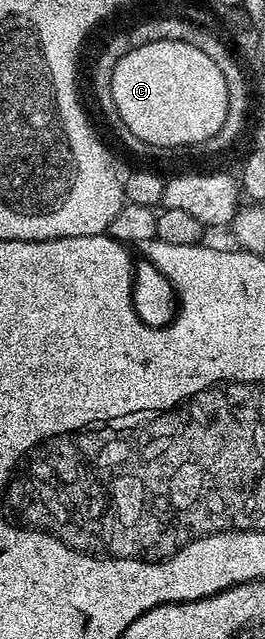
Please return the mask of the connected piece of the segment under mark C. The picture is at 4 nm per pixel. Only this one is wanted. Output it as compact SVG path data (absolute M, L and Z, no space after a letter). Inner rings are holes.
M149 39L145 42L135 43L133 48L116 62L115 68L112 70L111 94L112 100L115 102L115 108L119 112L120 118L123 119L125 126L128 126L137 138L146 143L155 144L160 150L178 148L181 144L205 145L220 130L220 126L224 123L225 111L228 110L228 86L224 82L223 74L220 74L220 66L216 66L216 62L212 62L212 58L208 58L208 54L204 54L204 50L196 50L196 46L192 46L183 40Z

